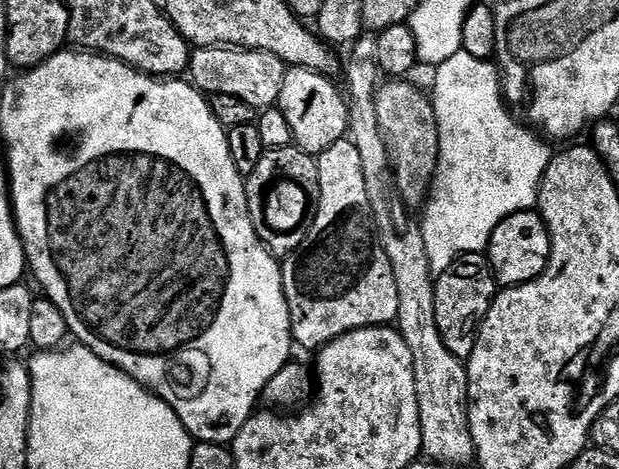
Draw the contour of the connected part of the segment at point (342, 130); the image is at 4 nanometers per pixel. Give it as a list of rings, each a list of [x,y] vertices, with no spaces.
[[[288,67],[284,75],[278,108],[289,122],[295,146],[313,157],[341,142],[350,131],[349,100],[332,83],[329,76],[301,67]]]

